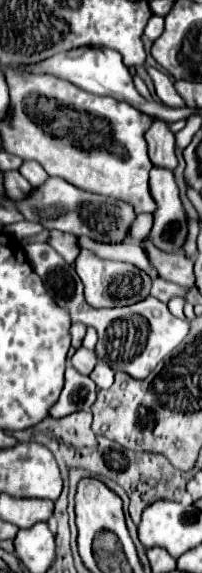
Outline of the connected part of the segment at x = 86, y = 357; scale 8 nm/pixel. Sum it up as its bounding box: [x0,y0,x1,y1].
[73,347,97,375]

